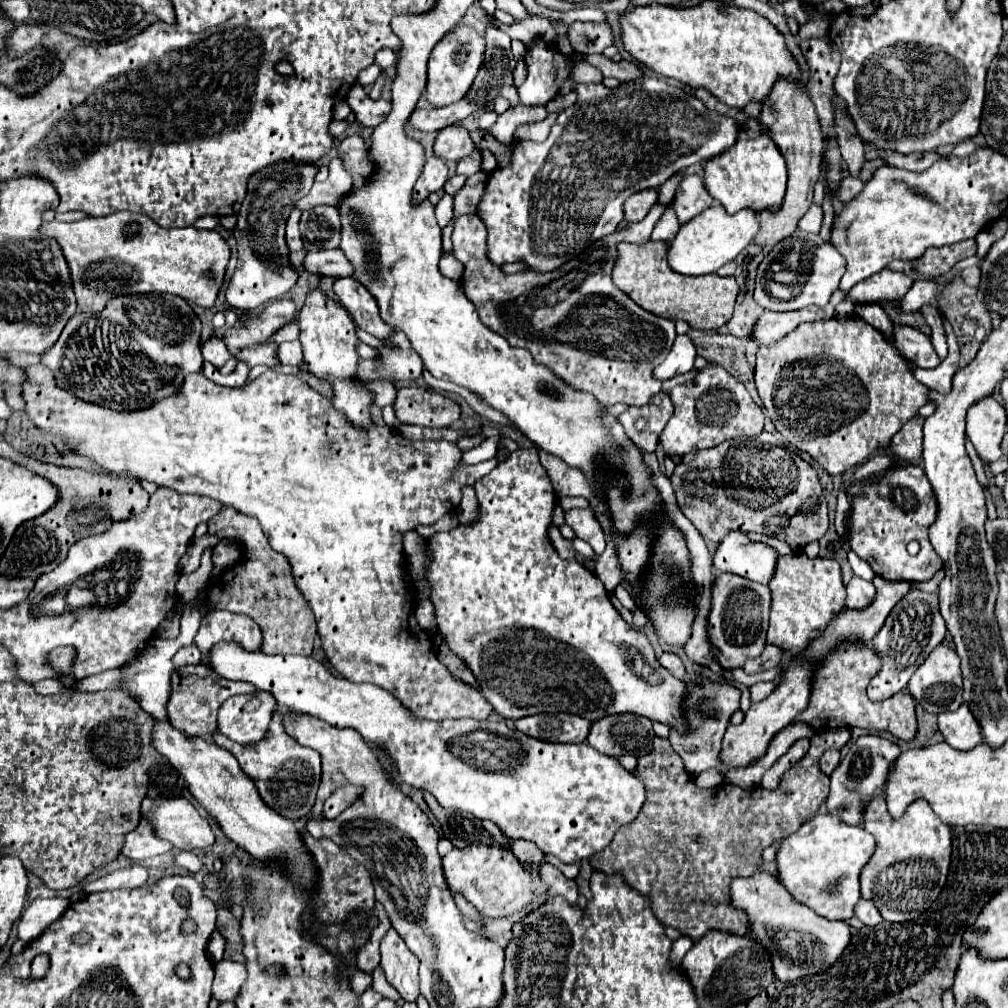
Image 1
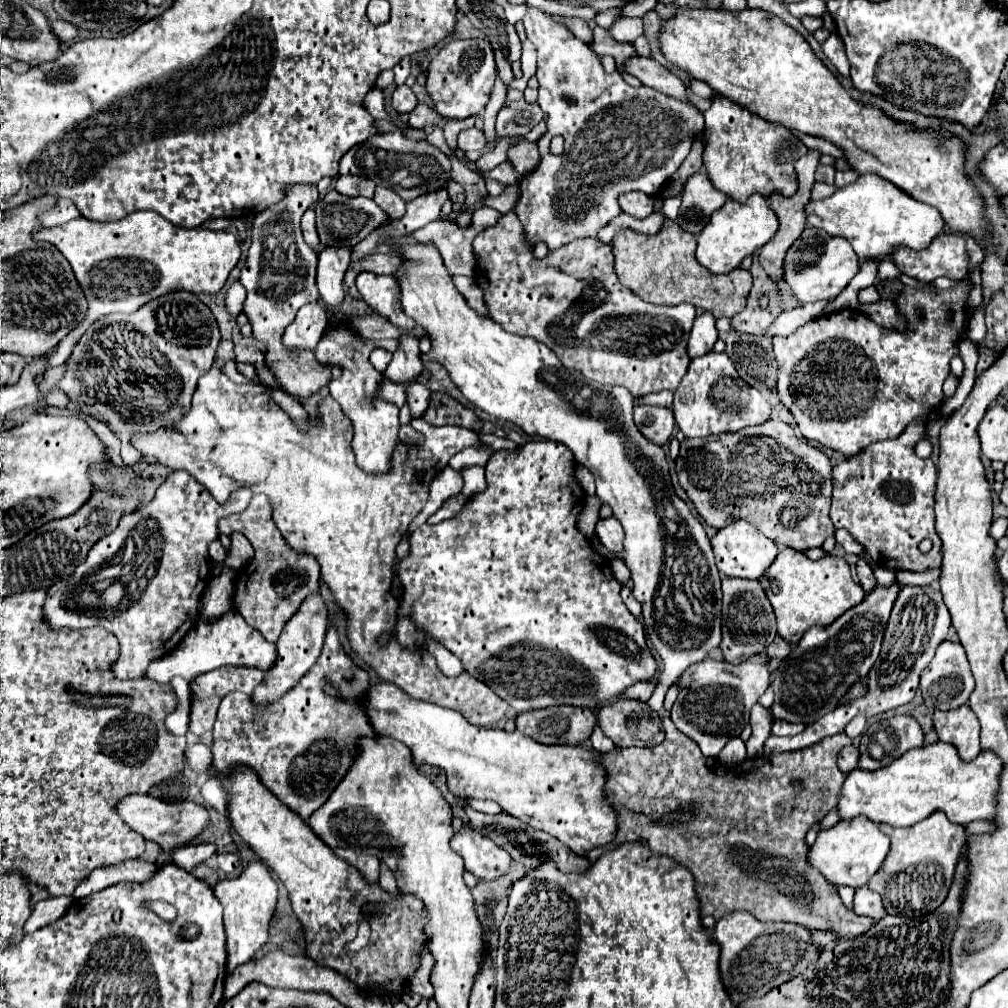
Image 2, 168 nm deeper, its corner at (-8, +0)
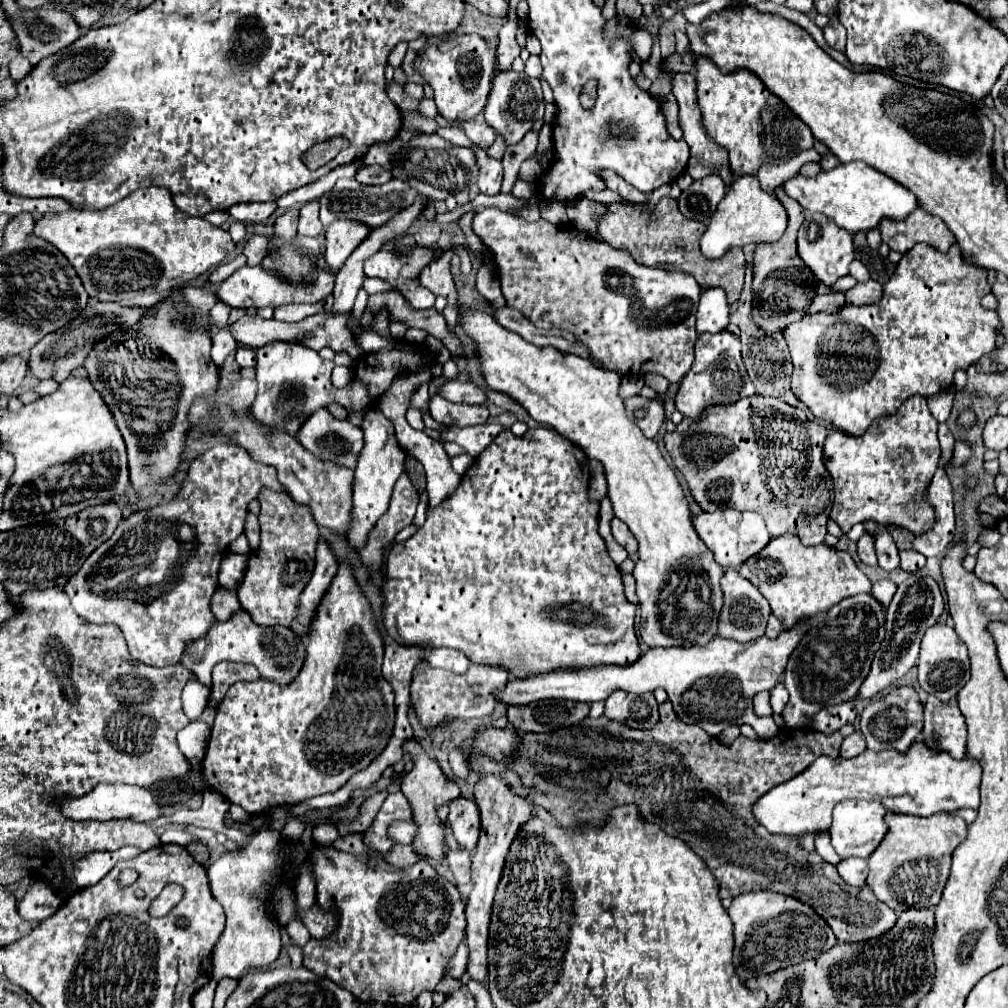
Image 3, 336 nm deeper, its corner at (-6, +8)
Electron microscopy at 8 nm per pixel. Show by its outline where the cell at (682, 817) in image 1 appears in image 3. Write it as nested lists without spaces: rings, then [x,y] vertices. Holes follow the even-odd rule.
[[[670,702],[660,704],[660,722],[652,730],[628,730],[620,722],[612,722],[604,716],[598,720],[584,718],[584,722],[562,728],[548,734],[524,734],[524,746],[528,746],[528,754],[518,762],[520,774],[528,778],[528,782],[536,782],[538,790],[548,794],[546,798],[534,798],[534,804],[546,808],[560,826],[576,826],[586,828],[586,820],[596,826],[606,820],[612,808],[634,804],[646,822],[660,826],[668,836],[676,836],[684,840],[712,870],[718,886],[720,898],[734,898],[752,890],[772,890],[778,894],[792,896],[806,906],[812,906],[816,914],[832,928],[838,942],[862,942],[868,938],[876,938],[876,934],[884,934],[896,922],[896,912],[884,906],[872,890],[866,886],[864,890],[856,890],[848,886],[838,870],[826,864],[814,850],[806,850],[800,842],[788,840],[784,836],[768,834],[764,826],[754,818],[752,806],[774,786],[788,782],[788,778],[798,776],[806,770],[818,756],[836,758],[842,740],[854,732],[854,726],[842,726],[832,734],[824,734],[812,728],[782,728],[770,740],[748,740],[744,736],[736,738],[730,746],[720,744],[716,738],[708,736],[700,726],[686,724],[676,718],[676,712]]]

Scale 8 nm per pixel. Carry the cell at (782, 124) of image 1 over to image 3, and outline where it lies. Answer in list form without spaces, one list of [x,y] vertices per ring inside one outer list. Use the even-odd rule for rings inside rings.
[[[776,188],[774,194],[788,212],[788,228],[780,240],[768,242],[768,244],[758,244],[758,248],[754,252],[754,322],[764,330],[778,332],[784,326],[788,326],[790,322],[796,322],[802,318],[802,314],[804,314],[802,308],[806,304],[804,300],[812,298],[816,292],[812,286],[808,286],[814,282],[812,272],[804,266],[804,262],[800,262],[800,258],[796,254],[796,232],[798,232],[800,224],[804,222],[804,210],[798,202],[792,202],[792,198],[788,198],[782,188]],[[794,296],[802,296],[802,302],[798,302],[798,300],[794,302]],[[778,326],[782,326],[782,328],[778,328]]]

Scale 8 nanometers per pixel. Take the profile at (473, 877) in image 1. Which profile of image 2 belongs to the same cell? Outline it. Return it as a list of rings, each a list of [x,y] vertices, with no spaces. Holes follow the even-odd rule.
[[[470,826],[452,836],[452,848],[464,858],[466,870],[470,870],[476,878],[494,880],[506,874],[512,864],[508,852],[504,852],[488,836],[472,830]]]

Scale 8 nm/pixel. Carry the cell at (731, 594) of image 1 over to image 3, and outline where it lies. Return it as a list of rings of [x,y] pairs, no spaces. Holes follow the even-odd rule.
[[[728,570],[722,578],[722,592],[724,592],[724,606],[720,612],[718,636],[738,642],[748,642],[754,636],[762,636],[766,632],[766,624],[772,612],[768,600],[760,594],[760,590],[746,578],[742,578],[738,570]]]

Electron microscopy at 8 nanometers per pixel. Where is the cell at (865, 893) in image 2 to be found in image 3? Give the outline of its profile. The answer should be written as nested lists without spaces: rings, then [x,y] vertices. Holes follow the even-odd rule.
[[[848,858],[838,864],[838,874],[846,884],[854,888],[864,888],[868,876],[868,864],[862,858]]]

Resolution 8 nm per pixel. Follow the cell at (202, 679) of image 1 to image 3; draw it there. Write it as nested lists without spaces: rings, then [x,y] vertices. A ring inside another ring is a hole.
[[[218,662],[212,670],[212,688],[210,688],[208,706],[216,708],[222,702],[230,684],[238,680],[248,680],[248,682],[260,680],[260,672],[256,670],[256,666],[246,662]]]

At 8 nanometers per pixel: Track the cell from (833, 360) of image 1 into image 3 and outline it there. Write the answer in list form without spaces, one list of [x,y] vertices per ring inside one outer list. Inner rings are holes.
[[[916,244],[908,254],[902,256],[900,260],[900,268],[896,266],[896,272],[892,274],[892,278],[883,286],[882,302],[876,306],[844,306],[840,312],[836,314],[826,314],[826,312],[818,312],[818,314],[804,314],[802,320],[790,324],[788,328],[784,328],[784,340],[788,344],[790,356],[792,356],[792,364],[794,364],[794,372],[792,372],[792,380],[790,380],[790,390],[792,394],[814,414],[816,420],[820,422],[828,422],[832,428],[850,434],[850,436],[862,436],[866,432],[866,428],[880,416],[890,416],[896,414],[898,408],[904,404],[904,400],[908,400],[914,394],[920,394],[924,398],[938,394],[940,390],[944,390],[948,384],[952,384],[952,374],[956,368],[966,368],[970,364],[976,364],[984,354],[988,354],[994,344],[996,344],[996,328],[1000,328],[998,316],[992,310],[984,310],[980,306],[980,300],[990,292],[990,284],[988,284],[988,270],[978,268],[976,264],[968,262],[968,258],[962,256],[962,250],[958,244],[952,246],[952,250],[948,250],[948,254],[940,254],[938,250],[932,250],[932,246],[924,246],[924,244]]]

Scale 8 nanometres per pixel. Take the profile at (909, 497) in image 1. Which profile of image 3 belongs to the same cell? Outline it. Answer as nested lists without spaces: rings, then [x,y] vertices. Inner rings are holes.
[[[912,396],[892,418],[880,418],[860,438],[844,436],[844,432],[830,430],[824,444],[824,464],[834,482],[834,506],[830,518],[848,532],[858,522],[878,522],[882,526],[900,526],[914,536],[926,534],[936,522],[934,506],[928,500],[928,486],[940,464],[940,444],[936,438],[938,422],[930,414],[924,396]]]

